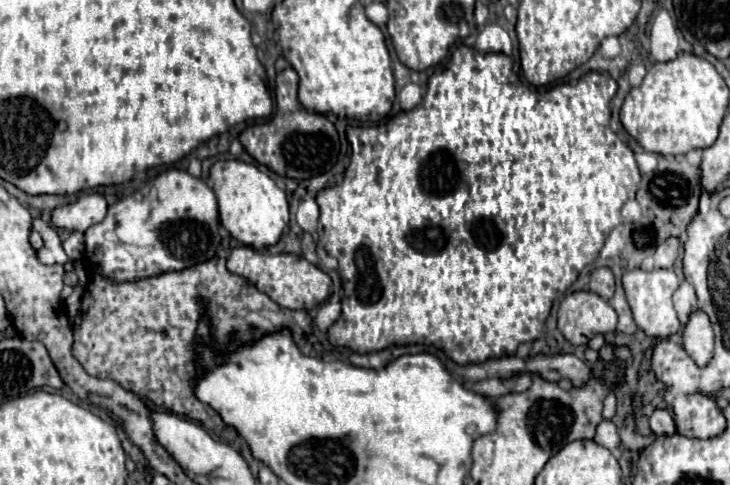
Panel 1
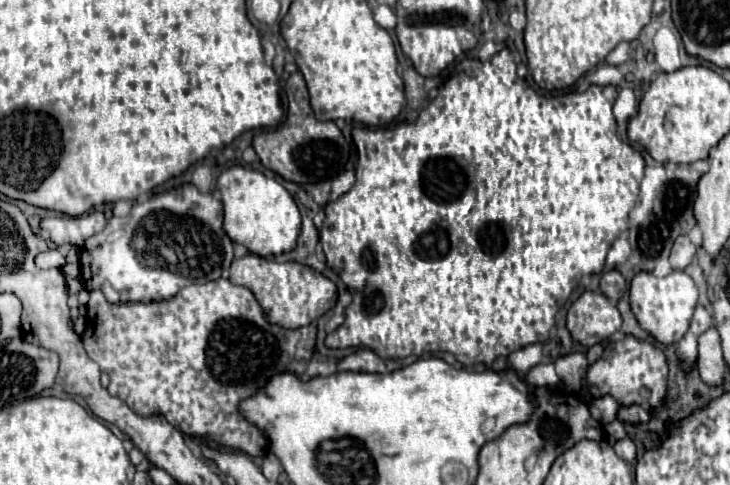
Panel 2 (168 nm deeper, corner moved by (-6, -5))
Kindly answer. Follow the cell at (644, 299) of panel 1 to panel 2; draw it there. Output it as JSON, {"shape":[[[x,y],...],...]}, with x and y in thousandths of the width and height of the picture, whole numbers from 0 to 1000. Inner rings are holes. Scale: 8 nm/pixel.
{"shape":[[[923,557],[912,573],[899,573],[890,561],[877,561],[863,586],[863,635],[879,680],[893,689],[904,709],[926,709],[942,680],[951,635],[956,627],[956,598],[951,577],[934,561]]]}

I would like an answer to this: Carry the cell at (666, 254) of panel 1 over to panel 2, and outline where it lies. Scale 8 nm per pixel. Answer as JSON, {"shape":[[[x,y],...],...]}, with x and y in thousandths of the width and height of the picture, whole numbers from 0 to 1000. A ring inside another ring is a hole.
{"shape":[[[934,482],[926,491],[923,499],[923,511],[921,511],[921,524],[918,524],[918,544],[923,557],[937,557],[948,532],[953,524],[953,507],[945,499],[942,482]]]}

